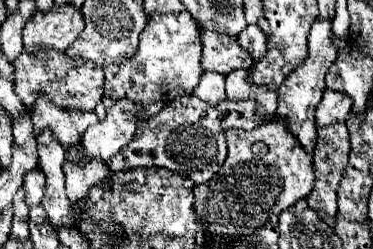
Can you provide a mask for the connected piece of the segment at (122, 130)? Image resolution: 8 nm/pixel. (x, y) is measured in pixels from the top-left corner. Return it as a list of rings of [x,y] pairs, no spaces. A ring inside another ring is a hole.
[[[117,102],[111,108],[111,114],[83,134],[79,148],[83,158],[99,158],[107,162],[115,152],[123,150],[131,142],[131,134],[135,132],[135,108],[131,102]]]

